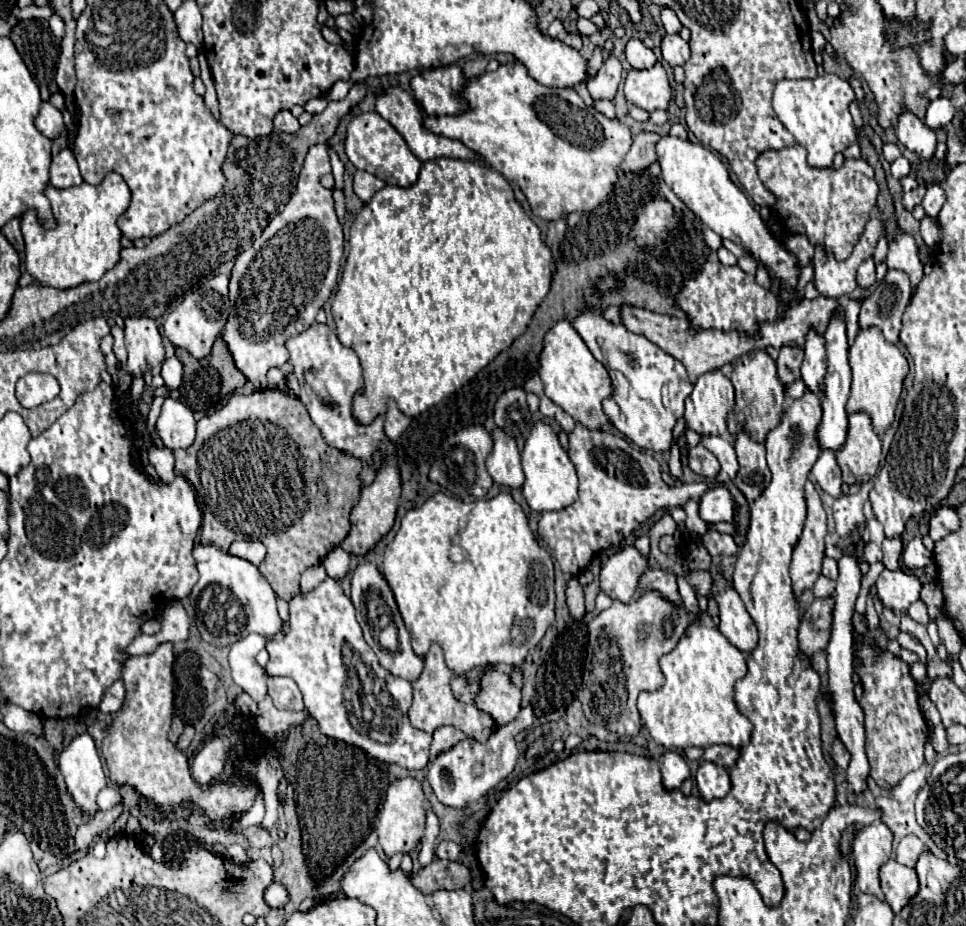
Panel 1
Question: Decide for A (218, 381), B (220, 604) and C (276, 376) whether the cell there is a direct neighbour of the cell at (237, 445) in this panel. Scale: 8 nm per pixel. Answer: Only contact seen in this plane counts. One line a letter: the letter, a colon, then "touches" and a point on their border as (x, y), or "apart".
A: touches (222, 405)
B: touches (266, 579)
C: touches (275, 388)

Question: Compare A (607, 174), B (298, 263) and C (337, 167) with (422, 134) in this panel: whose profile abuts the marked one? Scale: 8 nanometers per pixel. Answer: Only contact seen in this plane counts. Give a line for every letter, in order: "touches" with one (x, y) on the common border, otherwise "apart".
A: touches (453, 138)
B: apart
C: apart

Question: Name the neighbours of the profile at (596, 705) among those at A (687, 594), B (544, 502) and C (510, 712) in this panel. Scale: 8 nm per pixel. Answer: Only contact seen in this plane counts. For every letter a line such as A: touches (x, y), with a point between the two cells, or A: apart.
A: touches (689, 611)
B: apart
C: apart

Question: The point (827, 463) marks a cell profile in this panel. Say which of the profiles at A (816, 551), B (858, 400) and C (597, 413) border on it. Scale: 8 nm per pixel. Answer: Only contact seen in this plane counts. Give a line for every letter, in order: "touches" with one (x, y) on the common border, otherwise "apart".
A: touches (813, 482)
B: apart
C: apart

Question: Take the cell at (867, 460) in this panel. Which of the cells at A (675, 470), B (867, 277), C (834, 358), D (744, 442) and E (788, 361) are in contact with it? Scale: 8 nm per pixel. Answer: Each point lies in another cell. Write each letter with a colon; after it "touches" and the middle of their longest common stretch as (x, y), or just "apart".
A: apart
B: apart
C: touches (846, 434)
D: apart
E: apart

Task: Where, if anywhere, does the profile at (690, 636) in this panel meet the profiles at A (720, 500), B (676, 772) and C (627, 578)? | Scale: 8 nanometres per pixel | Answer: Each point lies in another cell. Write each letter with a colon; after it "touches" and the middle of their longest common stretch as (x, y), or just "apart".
A: apart
B: touches (672, 750)
C: apart

